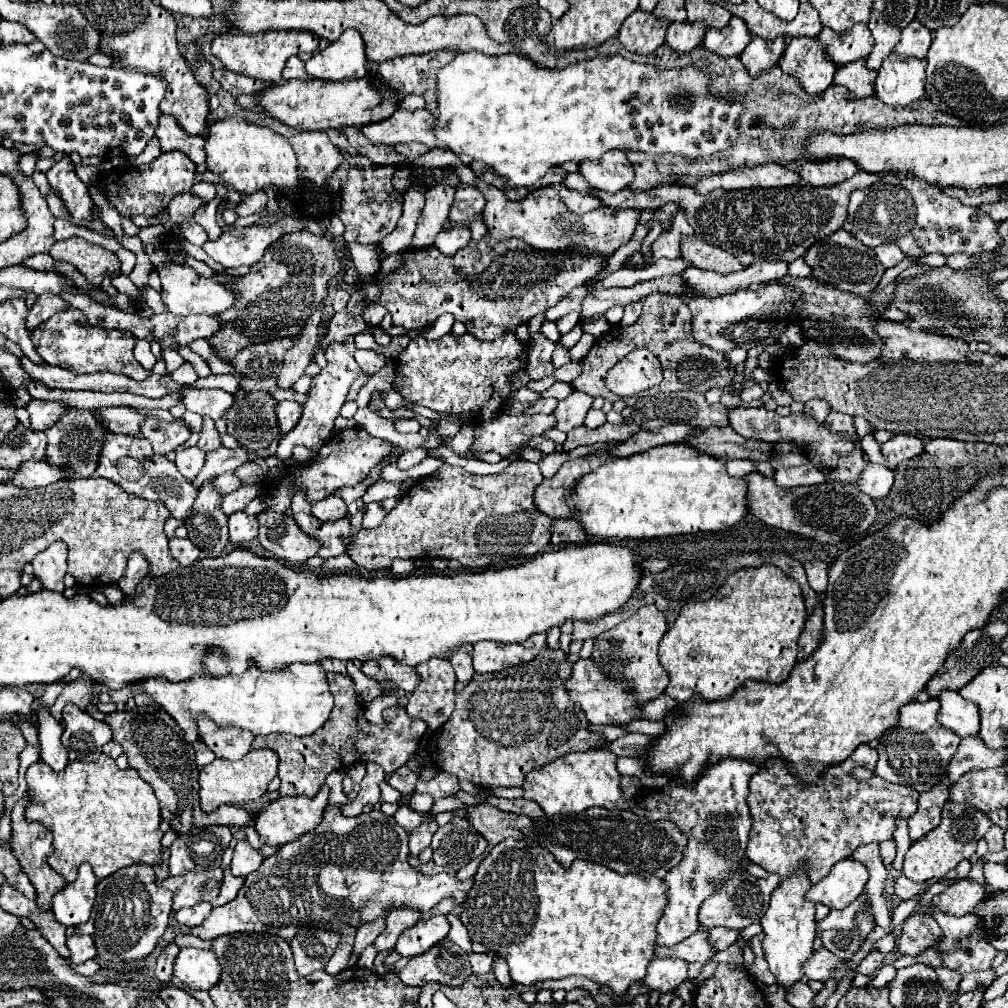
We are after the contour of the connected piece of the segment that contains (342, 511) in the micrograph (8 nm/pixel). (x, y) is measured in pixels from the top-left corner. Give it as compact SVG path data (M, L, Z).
M332 494L330 498L314 502L312 504L312 514L320 522L332 522L332 520L344 518L348 514L348 508L346 508L346 502L338 494Z

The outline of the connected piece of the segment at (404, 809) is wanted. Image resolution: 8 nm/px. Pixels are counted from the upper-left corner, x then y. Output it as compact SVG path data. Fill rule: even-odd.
M402 804L402 806L396 810L394 820L396 820L404 830L408 830L408 832L410 832L410 830L414 830L414 828L418 828L418 826L422 824L424 814L418 814L418 812L414 812L410 806Z

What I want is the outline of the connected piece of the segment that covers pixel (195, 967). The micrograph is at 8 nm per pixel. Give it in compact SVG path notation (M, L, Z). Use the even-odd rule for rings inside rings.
M182 948L174 964L174 976L192 990L210 990L218 984L220 974L222 968L212 950Z

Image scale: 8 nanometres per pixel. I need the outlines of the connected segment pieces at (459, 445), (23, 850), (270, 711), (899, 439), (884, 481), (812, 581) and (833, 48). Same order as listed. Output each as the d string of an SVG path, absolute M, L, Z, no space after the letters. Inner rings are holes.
M463 425L460 432L452 438L442 438L436 432L436 430L429 429L429 434L438 437L445 446L450 447L454 452L464 458L472 457L468 448L473 443L474 440L474 426L473 425Z
M26 792L24 798L20 798L14 804L12 814L10 814L10 818L12 818L12 840L10 840L10 846L14 850L14 856L18 858L24 874L30 878L30 882L34 884L34 888L38 892L38 898L36 898L38 906L46 906L46 910L50 910L50 902L52 902L54 894L58 890L62 890L62 886L66 886L66 880L58 872L54 872L52 868L46 866L46 858L48 858L48 854L52 854L52 838L46 836L46 828L40 822L28 822L26 820L26 808L28 806L30 806L30 794Z
M290 664L286 670L262 672L250 668L244 676L226 674L220 678L200 674L184 682L168 682L164 678L146 678L138 684L144 694L148 694L156 704L164 706L166 712L184 730L186 742L198 740L196 716L208 714L218 726L236 726L250 730L252 734L272 734L286 732L294 736L314 734L330 716L334 698L328 688L328 676L322 664Z
M896 434L892 440L882 444L882 454L890 466L916 458L918 454L922 454L922 450L924 450L924 444L918 438L908 434Z
M868 464L866 470L862 470L862 480L858 482L858 488L868 494L874 500L886 498L890 488L894 484L894 472L880 464Z
M812 560L812 562L806 562L804 568L806 568L806 574L808 574L810 588L816 594L824 596L826 594L826 584L828 584L828 564L824 564L820 560Z
M854 24L846 34L838 34L830 28L824 28L818 40L838 66L866 58L874 46L874 38L866 24Z

